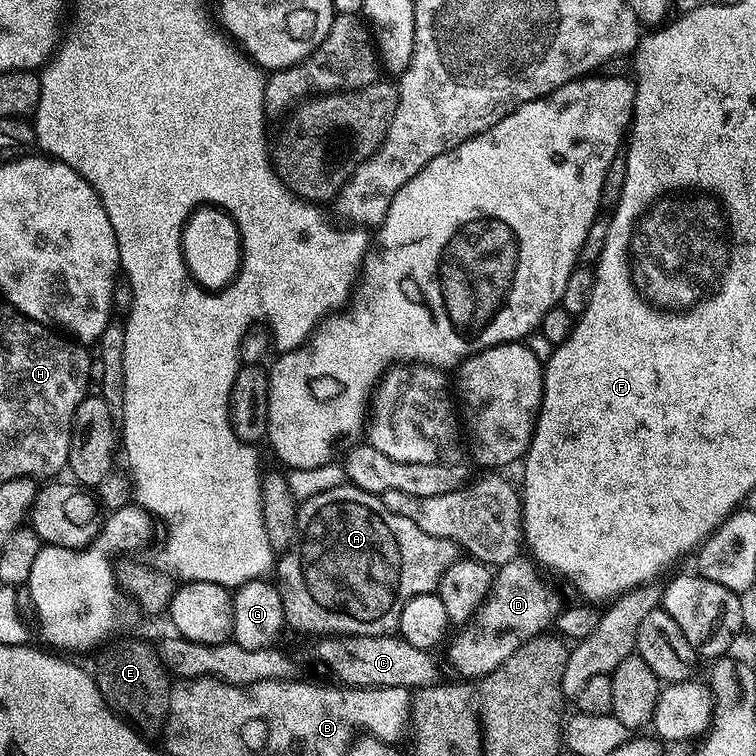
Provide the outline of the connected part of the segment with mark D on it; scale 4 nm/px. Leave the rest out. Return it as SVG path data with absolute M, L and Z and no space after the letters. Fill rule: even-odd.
M517 558L499 565L492 577L488 595L472 619L451 633L446 644L448 664L460 675L457 677L465 681L478 680L498 670L498 666L502 666L502 662L506 662L506 658L518 650L518 646L530 642L530 638L547 633L553 627L556 616L562 611L562 604L550 593L544 592L536 577L537 569L525 560Z

